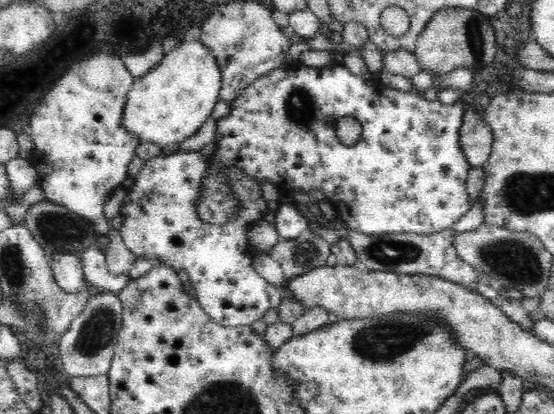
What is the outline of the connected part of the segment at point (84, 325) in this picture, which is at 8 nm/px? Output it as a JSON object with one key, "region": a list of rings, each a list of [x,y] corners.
{"region":[[[93,292],[85,309],[79,313],[70,329],[59,337],[57,352],[65,373],[70,377],[108,375],[122,329],[122,307],[118,294]]]}

